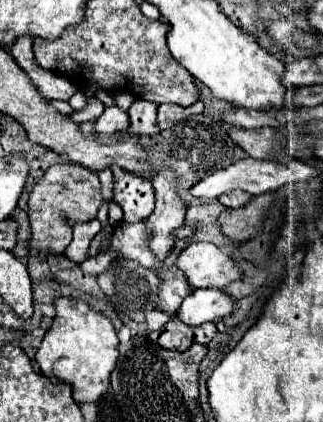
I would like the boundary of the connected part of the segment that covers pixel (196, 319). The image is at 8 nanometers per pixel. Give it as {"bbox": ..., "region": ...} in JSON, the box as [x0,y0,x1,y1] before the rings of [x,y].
{"bbox":[177,289,235,325],"region":[[[193,289],[183,299],[177,317],[185,325],[203,325],[207,321],[229,317],[235,309],[233,297],[221,289]]]}

